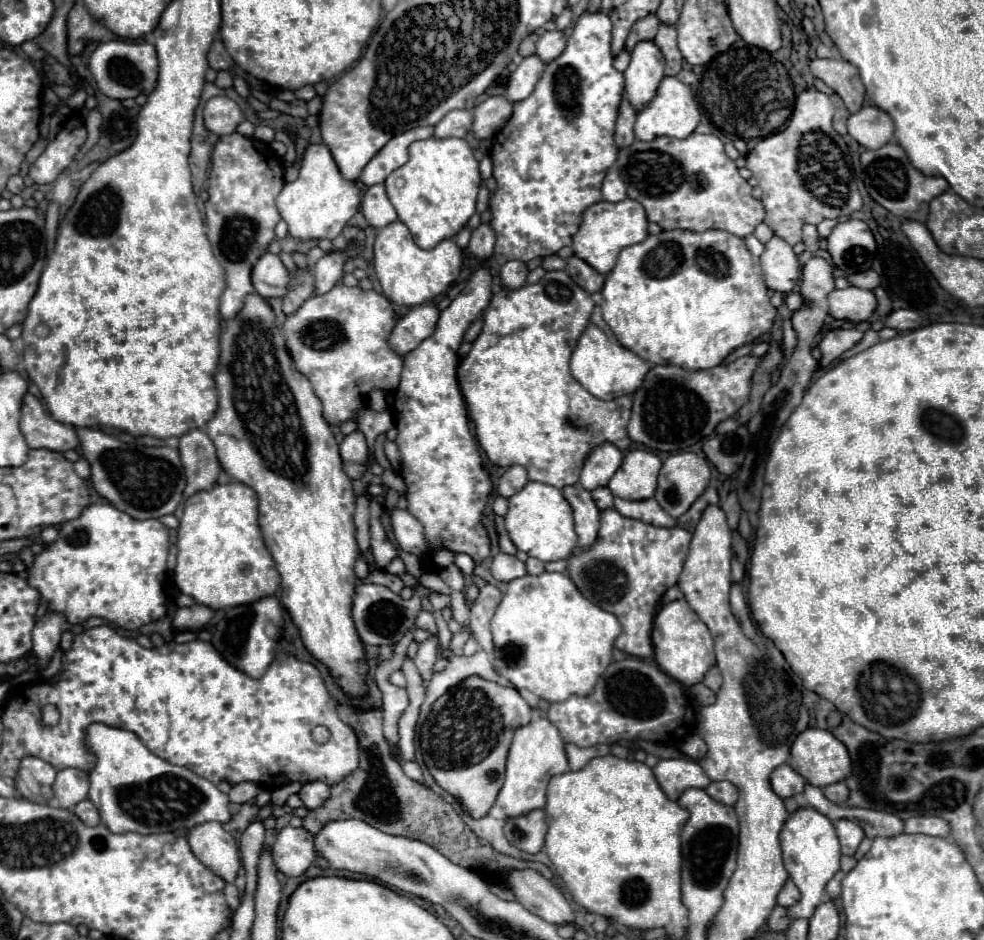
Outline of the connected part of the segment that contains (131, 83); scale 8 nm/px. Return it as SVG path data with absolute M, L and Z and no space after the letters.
M113 39L107 43L101 43L91 59L89 69L93 73L93 79L99 87L99 91L111 99L127 99L137 95L149 95L155 89L157 83L157 53L151 43L135 43L135 41L121 41Z

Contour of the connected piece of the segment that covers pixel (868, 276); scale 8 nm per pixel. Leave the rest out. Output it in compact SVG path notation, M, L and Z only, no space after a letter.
M869 269L865 273L855 273L849 277L849 283L855 287L861 287L861 289L875 289L875 287L879 287L879 281L881 281L881 277L873 269Z

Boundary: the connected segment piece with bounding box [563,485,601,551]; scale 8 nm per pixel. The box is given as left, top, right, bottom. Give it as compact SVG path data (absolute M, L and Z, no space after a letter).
M577 485L563 487L563 495L573 509L575 531L579 535L579 547L581 547L581 551L585 551L597 539L597 531L601 525L599 509L597 509L595 501L591 499L591 493L587 489L579 489Z

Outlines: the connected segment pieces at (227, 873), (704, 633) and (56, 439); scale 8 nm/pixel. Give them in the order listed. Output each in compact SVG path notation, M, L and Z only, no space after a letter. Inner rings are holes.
M209 821L205 825L197 825L187 833L187 839L195 857L203 865L207 865L225 883L235 881L241 867L239 847L233 835L227 833L221 823Z
M685 599L667 603L655 617L653 625L653 647L655 647L655 661L657 665L669 673L673 679L683 683L685 687L693 687L703 681L705 673L715 665L715 651L713 651L713 637L707 625L689 609Z
M31 393L23 397L21 433L31 449L51 449L65 453L77 447L77 431L55 421L45 411L43 403Z

